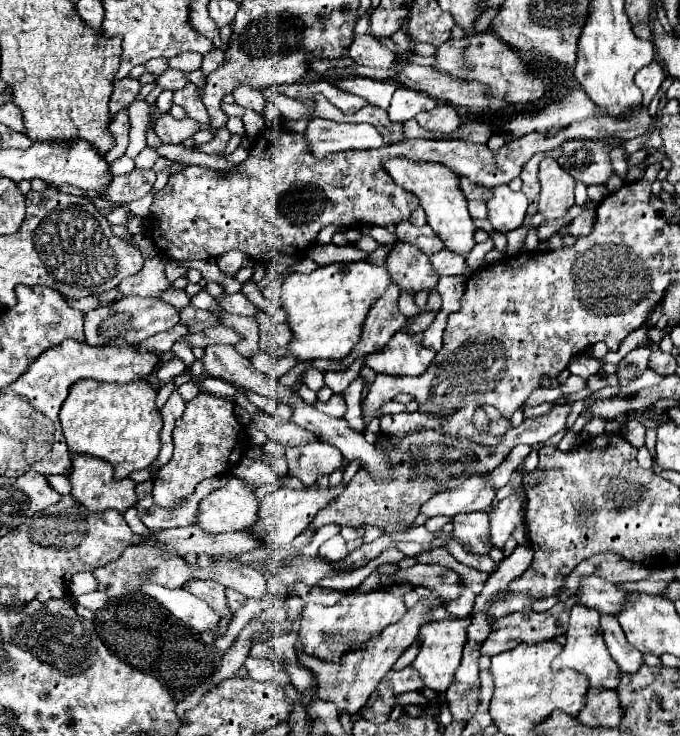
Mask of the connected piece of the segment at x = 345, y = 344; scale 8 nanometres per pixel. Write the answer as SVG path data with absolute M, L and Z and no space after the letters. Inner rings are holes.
M371 262L329 264L313 270L311 274L293 272L281 286L281 308L287 314L287 324L293 338L287 346L297 362L313 360L341 360L361 338L365 316L373 302L389 286L389 272L385 266Z

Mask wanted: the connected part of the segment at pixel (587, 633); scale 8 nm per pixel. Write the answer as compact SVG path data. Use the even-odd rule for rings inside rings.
M573 606L571 616L569 616L569 624L565 630L565 644L561 654L553 660L551 670L563 670L563 668L571 668L577 670L581 674L587 676L589 686L597 686L597 688L617 688L619 684L619 666L613 662L613 658L609 656L609 650L601 638L601 630L599 630L599 612L585 608L585 606Z

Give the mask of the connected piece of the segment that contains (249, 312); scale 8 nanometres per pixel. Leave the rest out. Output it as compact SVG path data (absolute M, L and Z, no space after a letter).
M241 292L237 294L223 294L223 298L219 300L219 306L225 308L229 314L241 314L241 316L255 316L257 314L257 306L253 306Z

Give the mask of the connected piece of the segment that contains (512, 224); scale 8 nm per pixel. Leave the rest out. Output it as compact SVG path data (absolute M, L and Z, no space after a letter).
M507 184L495 186L491 192L493 196L487 202L487 210L489 210L489 222L493 224L493 228L499 232L509 232L519 228L529 208L527 196L521 190L513 192Z

